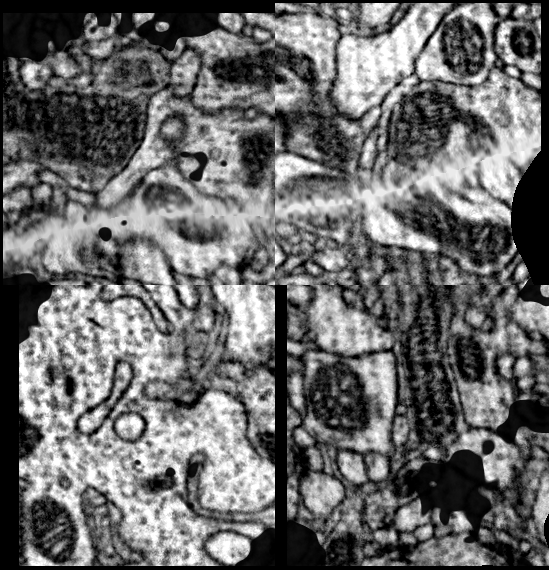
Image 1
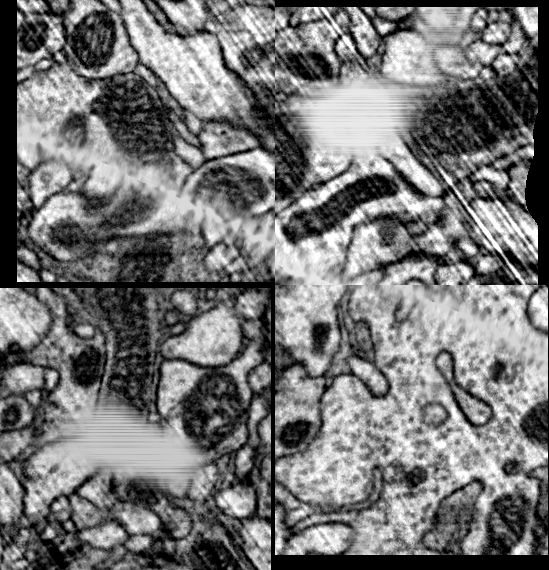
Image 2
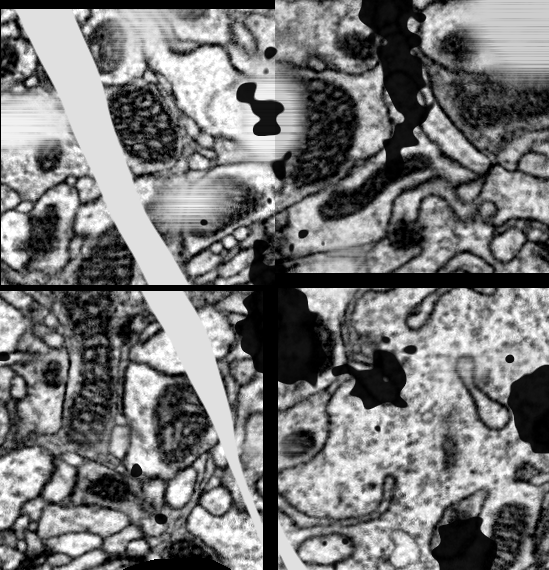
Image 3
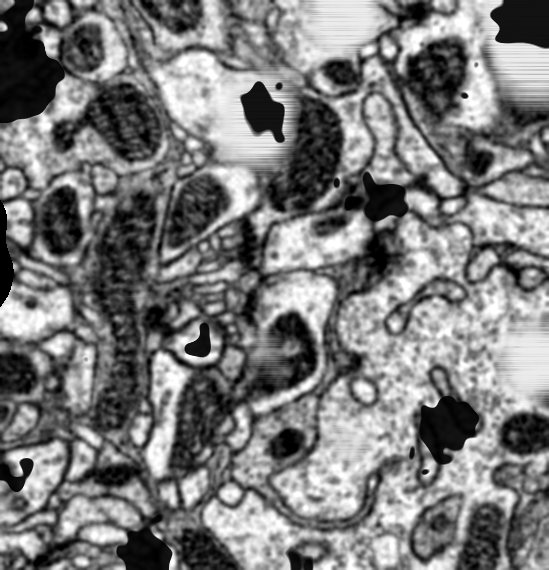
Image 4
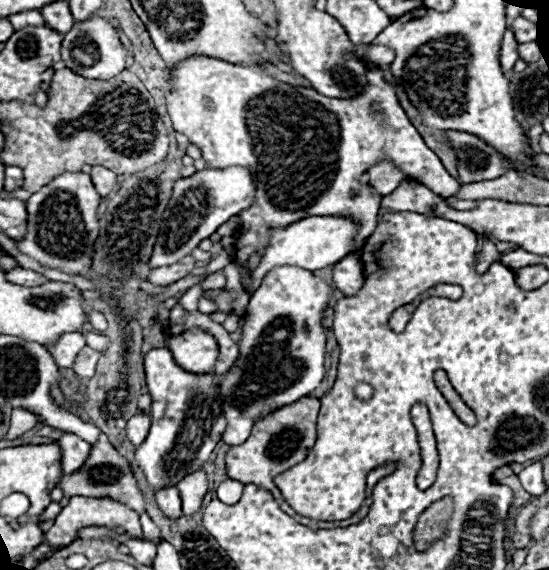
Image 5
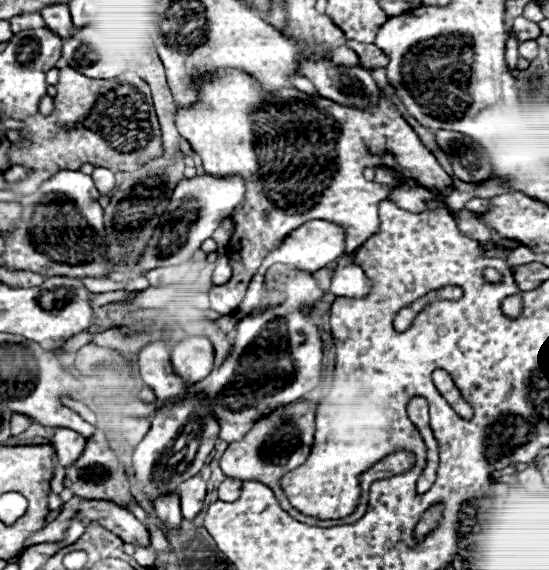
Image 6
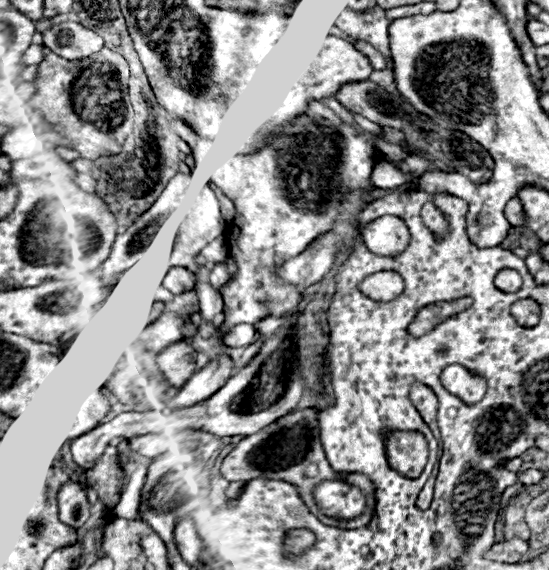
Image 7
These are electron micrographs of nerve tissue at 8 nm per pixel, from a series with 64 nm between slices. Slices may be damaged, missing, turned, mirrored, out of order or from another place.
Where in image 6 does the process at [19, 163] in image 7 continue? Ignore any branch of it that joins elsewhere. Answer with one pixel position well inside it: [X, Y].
[17, 173]

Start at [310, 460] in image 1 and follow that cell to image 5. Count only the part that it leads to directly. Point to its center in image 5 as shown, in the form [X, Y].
[282, 354]

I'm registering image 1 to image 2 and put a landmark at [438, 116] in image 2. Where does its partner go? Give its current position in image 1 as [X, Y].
[101, 124]

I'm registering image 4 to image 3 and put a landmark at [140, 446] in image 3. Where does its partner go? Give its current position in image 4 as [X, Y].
[161, 437]

